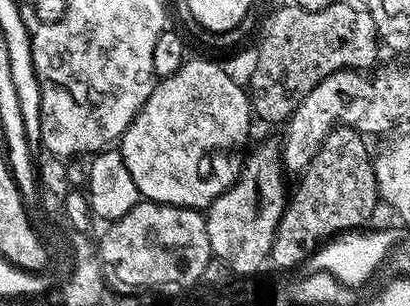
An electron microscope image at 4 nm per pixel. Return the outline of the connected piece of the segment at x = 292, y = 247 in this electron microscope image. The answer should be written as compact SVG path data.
M334 126L333 131L321 141L319 152L309 161L309 167L300 175L297 191L292 191L275 240L271 244L269 262L280 271L305 261L326 240L349 231L360 231L365 221L379 207L377 181L373 167L374 155L369 154L366 135L355 128Z

